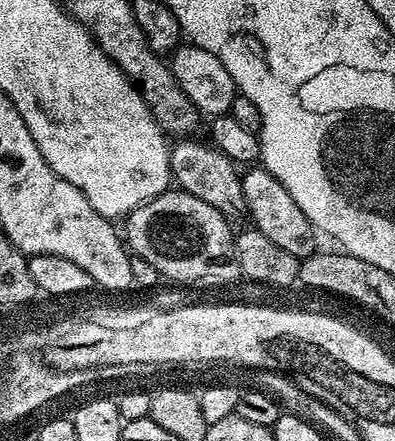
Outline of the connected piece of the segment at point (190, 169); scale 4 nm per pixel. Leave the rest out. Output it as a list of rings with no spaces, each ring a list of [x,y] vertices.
[[[183,137],[179,144],[171,147],[171,178],[174,186],[180,191],[205,201],[205,205],[213,205],[221,214],[234,215],[248,214],[243,181],[240,168],[229,157],[222,155],[210,142],[198,143],[195,137]]]

